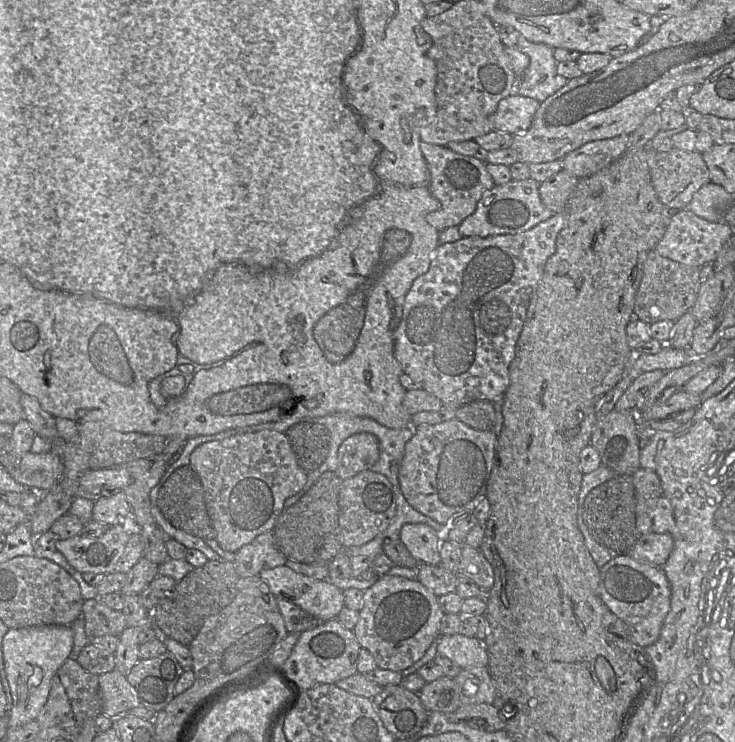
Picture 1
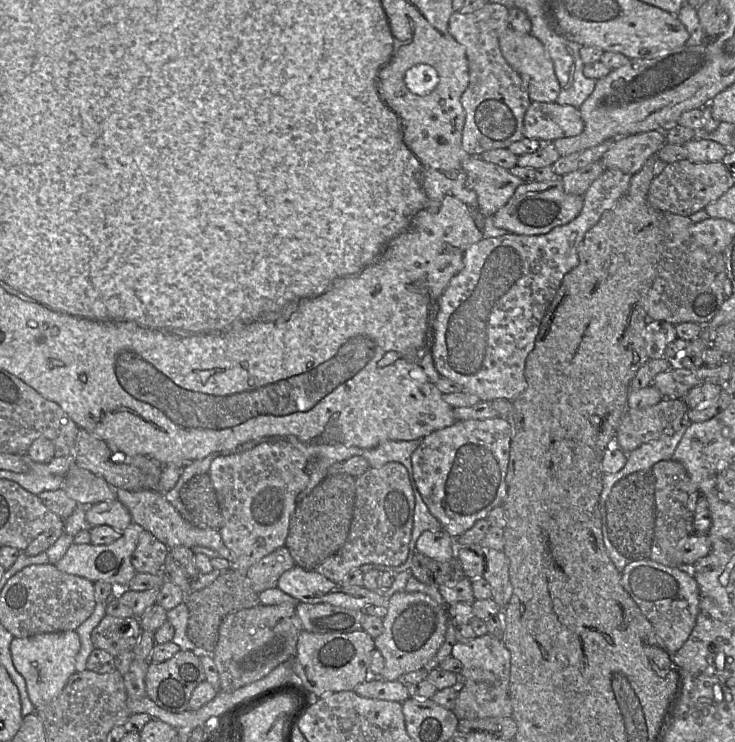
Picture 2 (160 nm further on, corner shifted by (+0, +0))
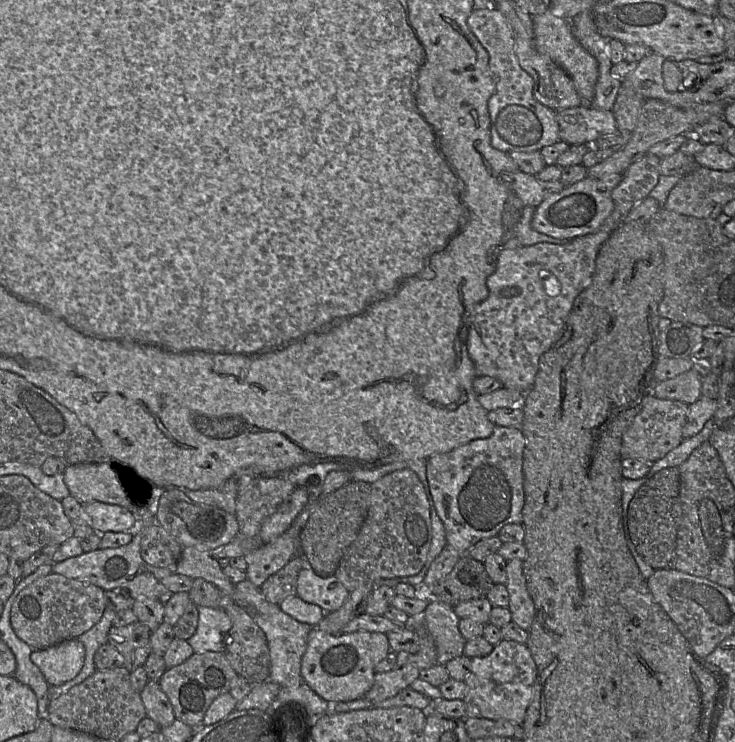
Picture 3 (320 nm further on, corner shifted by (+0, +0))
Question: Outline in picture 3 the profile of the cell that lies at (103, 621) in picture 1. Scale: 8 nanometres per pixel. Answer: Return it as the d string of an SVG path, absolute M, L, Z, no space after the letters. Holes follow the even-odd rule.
M140 622L123 627L112 626L107 643L114 646L124 657L124 667L132 672L144 666L149 654L151 630Z

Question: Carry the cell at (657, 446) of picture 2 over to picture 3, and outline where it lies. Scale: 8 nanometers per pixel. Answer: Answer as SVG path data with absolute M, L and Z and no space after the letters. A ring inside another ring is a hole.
M713 418L708 420L698 434L684 439L676 448L668 452L663 458L651 463L648 474L653 475L661 469L671 468L682 464L696 448L705 441L708 441L715 427L715 420Z

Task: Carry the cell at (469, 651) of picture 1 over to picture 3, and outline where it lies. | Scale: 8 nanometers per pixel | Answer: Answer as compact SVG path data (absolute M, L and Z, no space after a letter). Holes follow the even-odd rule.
M502 640L494 646L493 651L488 656L471 658L471 671L464 680L467 685L467 694L463 698L466 704L466 717L509 720L515 724L522 725L527 708L533 698L537 675L537 665L527 645L513 640Z

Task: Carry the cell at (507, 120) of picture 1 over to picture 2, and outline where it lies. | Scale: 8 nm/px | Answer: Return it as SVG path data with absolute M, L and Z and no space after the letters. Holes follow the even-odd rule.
M532 101L524 116L524 137L546 144L577 136L583 129L579 108L572 105Z

